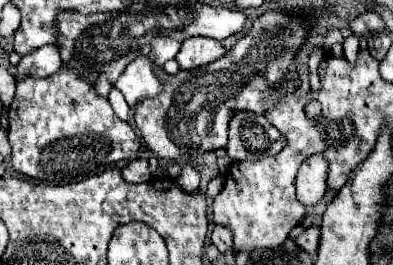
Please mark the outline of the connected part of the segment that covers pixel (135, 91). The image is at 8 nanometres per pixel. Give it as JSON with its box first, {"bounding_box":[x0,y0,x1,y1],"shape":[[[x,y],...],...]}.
{"bounding_box":[114,57,162,107],"shape":[[[136,57],[118,77],[114,87],[126,97],[130,107],[134,107],[140,99],[158,95],[162,89],[158,77],[150,69],[148,57]]]}

